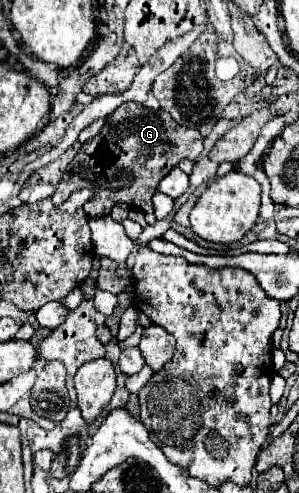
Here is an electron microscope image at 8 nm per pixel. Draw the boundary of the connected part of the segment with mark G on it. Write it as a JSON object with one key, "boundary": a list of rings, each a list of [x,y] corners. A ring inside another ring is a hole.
{"boundary":[[[126,102],[106,118],[100,134],[86,142],[70,162],[64,178],[52,196],[54,204],[62,204],[74,190],[88,188],[94,196],[84,210],[90,218],[108,216],[112,206],[124,202],[142,212],[152,212],[152,196],[156,184],[182,160],[196,160],[202,152],[202,136],[194,128],[178,126],[168,112],[152,112],[140,104]]]}

